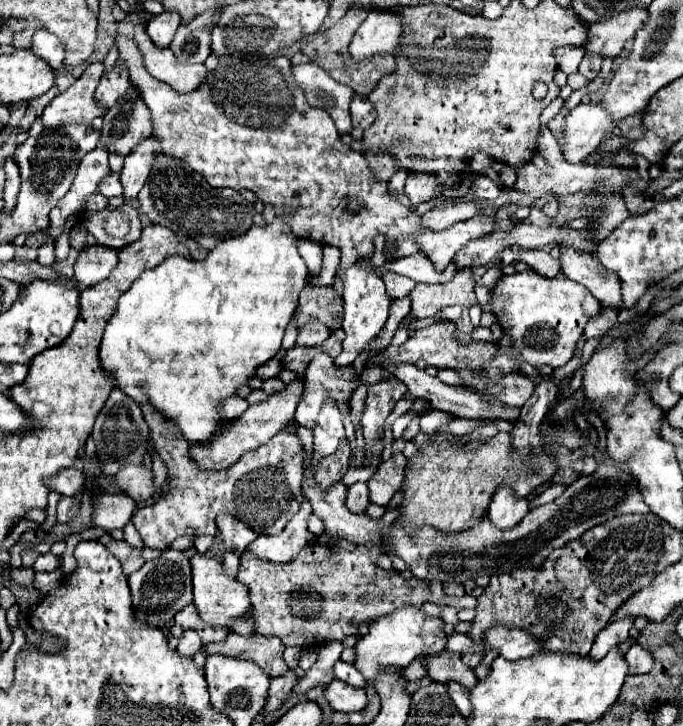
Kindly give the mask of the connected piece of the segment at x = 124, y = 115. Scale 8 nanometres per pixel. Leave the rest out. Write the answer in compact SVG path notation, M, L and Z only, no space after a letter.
M130 85L128 93L106 111L100 145L110 153L128 155L138 141L152 135L152 117L140 95L140 91Z

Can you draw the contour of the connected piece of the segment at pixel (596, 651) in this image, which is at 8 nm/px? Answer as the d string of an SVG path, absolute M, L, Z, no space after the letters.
M628 615L624 619L618 621L610 621L596 637L594 645L592 645L592 657L594 659L602 659L612 647L616 647L618 643L622 643L624 639L628 639L628 631L634 625L634 619Z

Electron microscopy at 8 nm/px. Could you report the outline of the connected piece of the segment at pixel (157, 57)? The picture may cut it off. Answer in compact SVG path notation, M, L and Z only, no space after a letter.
M144 23L134 25L134 43L138 45L138 49L144 57L144 65L148 69L148 73L152 77L168 83L174 91L190 93L204 81L204 77L206 77L204 65L184 65L176 59L172 49L154 45L150 35L146 33Z

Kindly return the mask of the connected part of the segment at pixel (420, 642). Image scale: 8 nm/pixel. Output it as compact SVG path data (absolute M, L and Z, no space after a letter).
M402 605L400 609L378 617L370 623L368 635L364 635L356 643L356 667L360 673L364 673L366 681L372 683L380 667L388 665L400 665L408 667L416 657L420 655L432 655L446 649L446 633L444 633L444 621L440 617L426 615L420 607L414 605Z

